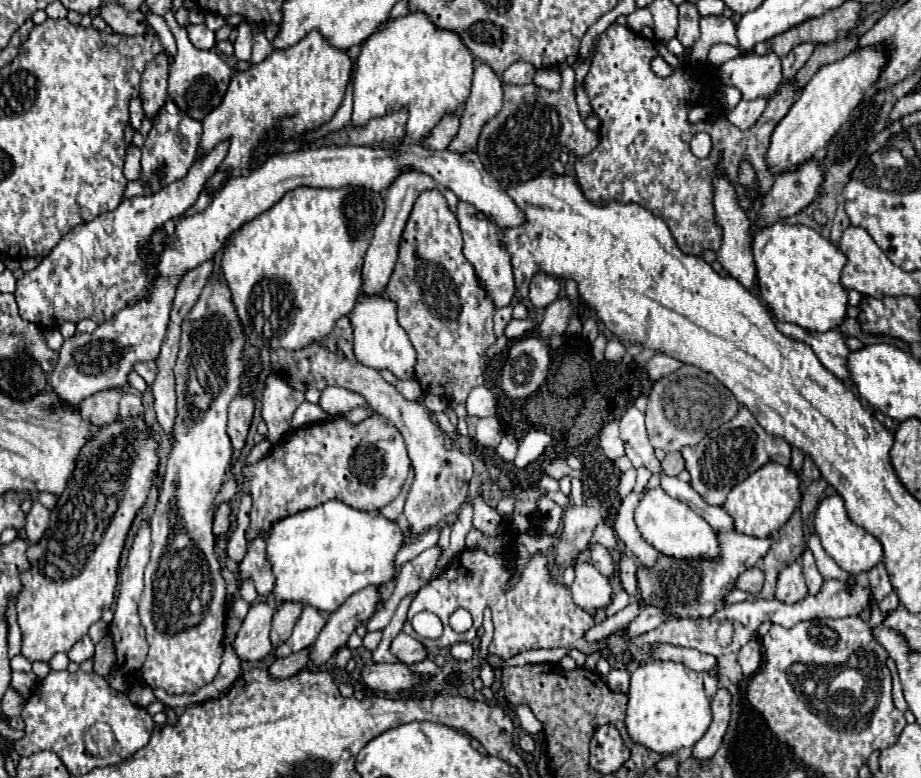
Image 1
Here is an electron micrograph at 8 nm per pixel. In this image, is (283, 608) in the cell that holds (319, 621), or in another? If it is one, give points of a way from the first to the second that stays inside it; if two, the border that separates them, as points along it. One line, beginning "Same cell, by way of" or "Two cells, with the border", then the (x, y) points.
Two cells, with the border (273, 648), (278, 648), (282, 643), (285, 643), (292, 636), (294, 627), (298, 622), (300, 613), (302, 612), (303, 604)

